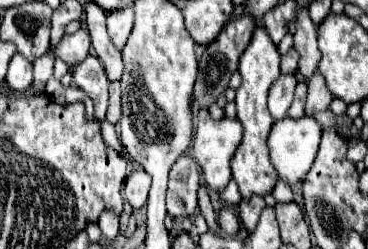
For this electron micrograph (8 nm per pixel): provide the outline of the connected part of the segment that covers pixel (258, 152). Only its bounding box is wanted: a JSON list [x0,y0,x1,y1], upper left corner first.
[232,27,280,201]

